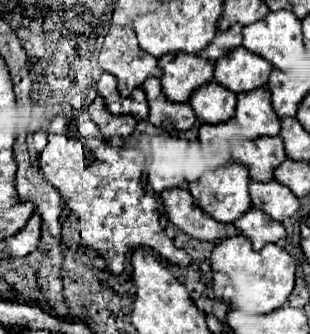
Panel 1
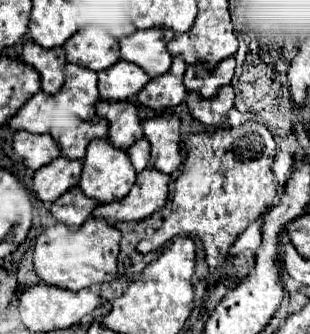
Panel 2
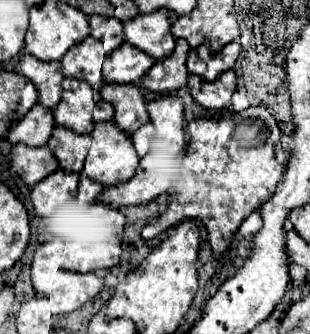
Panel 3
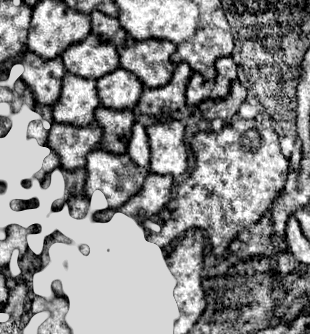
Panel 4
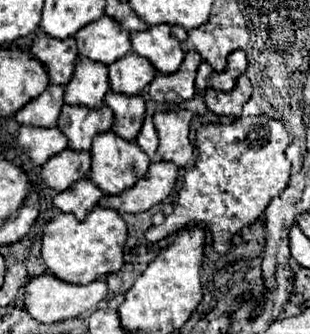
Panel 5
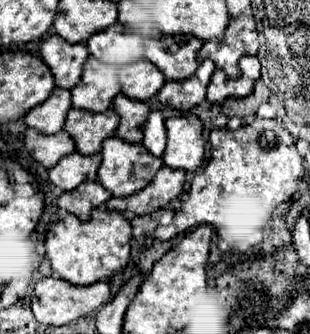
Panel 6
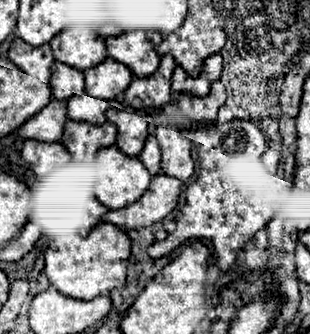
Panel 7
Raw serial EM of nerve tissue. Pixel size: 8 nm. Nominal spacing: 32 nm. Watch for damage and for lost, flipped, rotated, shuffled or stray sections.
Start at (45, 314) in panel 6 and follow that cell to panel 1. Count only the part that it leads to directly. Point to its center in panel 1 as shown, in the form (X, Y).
(284, 332)

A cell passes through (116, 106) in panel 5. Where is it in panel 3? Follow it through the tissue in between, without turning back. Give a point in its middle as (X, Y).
(131, 108)

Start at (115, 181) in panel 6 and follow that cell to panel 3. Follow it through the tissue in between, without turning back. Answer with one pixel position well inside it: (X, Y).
(109, 158)

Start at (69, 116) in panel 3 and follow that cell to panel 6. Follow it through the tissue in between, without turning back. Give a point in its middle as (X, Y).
(95, 93)

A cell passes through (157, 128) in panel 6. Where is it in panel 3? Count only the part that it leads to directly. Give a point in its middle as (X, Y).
(144, 140)

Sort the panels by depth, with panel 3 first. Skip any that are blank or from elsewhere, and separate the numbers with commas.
3, 2, 7, 5, 1, 4, 6

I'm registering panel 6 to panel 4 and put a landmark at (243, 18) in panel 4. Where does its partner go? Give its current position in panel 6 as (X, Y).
(270, 17)

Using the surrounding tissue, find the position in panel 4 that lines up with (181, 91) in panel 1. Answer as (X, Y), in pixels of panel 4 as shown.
(151, 76)

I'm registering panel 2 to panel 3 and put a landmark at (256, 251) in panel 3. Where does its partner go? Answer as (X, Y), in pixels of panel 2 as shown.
(253, 266)

